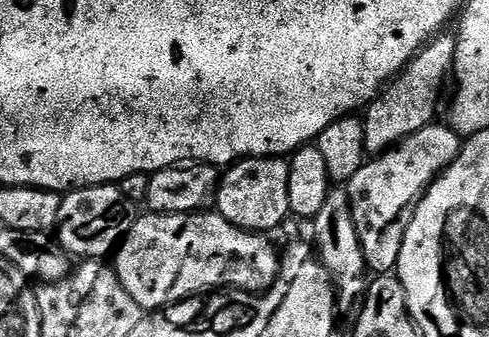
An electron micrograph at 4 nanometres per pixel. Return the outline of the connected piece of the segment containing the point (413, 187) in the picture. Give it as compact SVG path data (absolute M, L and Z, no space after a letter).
M434 123L415 131L415 135L404 137L384 153L370 156L348 181L351 215L363 247L366 266L374 274L389 275L396 270L405 238L405 226L417 202L461 154L462 144L463 138L448 124Z

